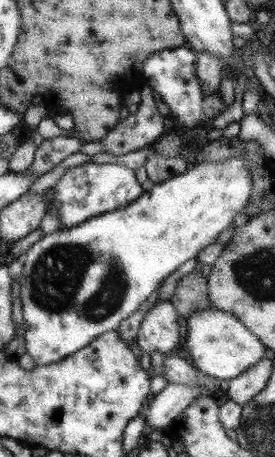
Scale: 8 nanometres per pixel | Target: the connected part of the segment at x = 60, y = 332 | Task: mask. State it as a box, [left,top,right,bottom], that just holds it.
[17,153,252,366]

